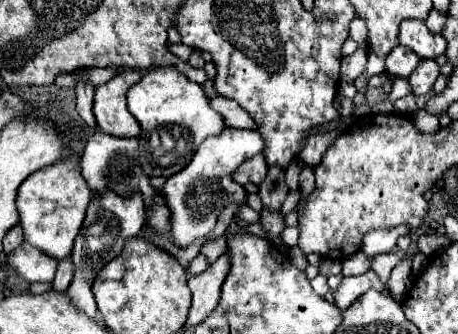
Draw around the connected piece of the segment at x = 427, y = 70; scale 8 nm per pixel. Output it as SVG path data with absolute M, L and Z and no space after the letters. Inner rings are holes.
M421 60L419 66L411 72L411 76L407 80L413 88L413 94L421 96L421 94L427 94L433 88L437 76L439 76L437 62L435 60Z

